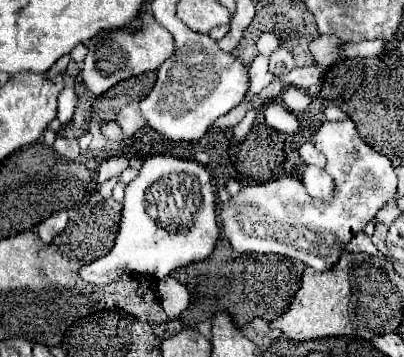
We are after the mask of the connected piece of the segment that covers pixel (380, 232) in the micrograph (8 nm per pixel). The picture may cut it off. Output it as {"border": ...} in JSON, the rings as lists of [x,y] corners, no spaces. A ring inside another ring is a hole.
{"border":[[[376,224],[375,232],[371,239],[378,251],[381,252],[384,257],[388,258],[388,252],[386,250],[386,232],[388,232],[388,226],[384,226],[384,224]]]}

